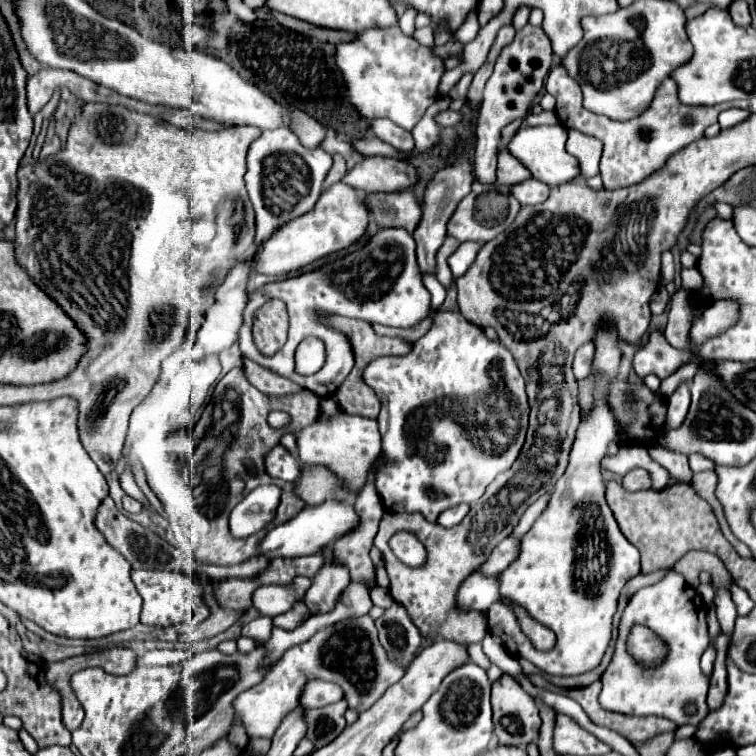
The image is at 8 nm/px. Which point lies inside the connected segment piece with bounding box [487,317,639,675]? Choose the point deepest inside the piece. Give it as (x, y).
(572, 564)

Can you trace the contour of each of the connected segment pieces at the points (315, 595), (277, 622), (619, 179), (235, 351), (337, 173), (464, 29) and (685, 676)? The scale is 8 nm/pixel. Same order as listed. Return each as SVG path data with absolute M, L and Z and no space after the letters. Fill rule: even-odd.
M327 547L327 551L323 551L323 565L317 571L317 575L313 577L313 585L311 589L305 593L303 603L309 607L311 613L325 613L329 611L337 597L343 593L343 589L349 585L351 577L347 567L343 567L341 563L337 563L333 559L331 547Z
M295 601L293 607L291 607L287 613L283 613L281 617L275 617L275 619L273 619L273 627L281 627L281 629L285 629L285 631L293 631L293 629L299 627L309 615L311 615L311 613L307 611L307 607L305 607L301 601Z
M563 67L551 69L551 73L547 75L547 81L545 81L545 89L547 89L547 93L551 93L557 99L555 113L557 113L559 123L565 129L577 129L585 135L591 135L591 137L597 137L597 139L603 141L605 147L603 147L603 157L601 157L599 171L601 171L605 189L629 187L633 183L643 181L655 169L663 167L663 163L667 161L669 155L673 155L675 151L683 149L685 145L701 139L703 131L709 125L715 123L715 107L687 107L687 105L679 103L679 99L675 97L675 81L673 79L665 79L657 87L655 99L651 101L647 111L643 111L639 117L633 117L629 121L611 121L605 115L597 115L597 113L587 111L581 103L579 83L573 81L565 73ZM685 115L693 117L693 125L683 125ZM641 127L651 129L651 139L649 141L641 141L641 137L639 137Z
M237 343L233 344L229 348L229 353L228 354L220 354L220 363L222 366L222 371L221 374L216 381L216 383L219 382L219 380L227 374L231 369L235 367L241 367L242 366L242 355L239 350L239 346Z
M335 155L335 157L333 157L333 167L331 167L331 171L329 171L327 179L325 179L323 189L327 189L329 185L333 185L333 183L337 183L337 181L341 181L341 179L343 179L343 175L347 173L345 163L346 161L343 159L343 157L341 157L341 155Z
M473 9L467 16L465 23L455 32L454 37L463 45L471 42L477 36L480 29L477 19L477 9Z
M667 571L665 579L643 587L639 593L635 593L619 621L619 637L615 645L615 653L611 663L607 665L605 673L601 675L603 689L599 693L599 703L607 711L617 711L617 713L627 713L627 715L657 715L675 721L677 727L683 725L697 725L709 711L707 707L707 689L709 689L709 679L703 677L699 669L699 659L703 651L707 649L709 635L707 635L707 607L699 593L683 579L681 573L677 571ZM633 623L641 623L651 627L661 639L667 641L669 645L669 655L665 663L653 671L643 671L629 655L625 649L625 639L627 639L627 629ZM695 701L697 703L697 715L687 717L683 713L683 707Z

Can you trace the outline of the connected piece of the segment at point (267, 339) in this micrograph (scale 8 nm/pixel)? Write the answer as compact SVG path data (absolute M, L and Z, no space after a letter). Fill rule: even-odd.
M279 299L267 301L253 319L253 339L263 355L273 355L287 341L287 309Z

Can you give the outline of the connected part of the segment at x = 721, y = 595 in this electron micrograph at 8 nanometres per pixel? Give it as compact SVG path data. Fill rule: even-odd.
M721 587L715 589L715 607L717 607L717 619L721 623L721 631L725 631L731 637L737 611L735 611L735 605L731 601L729 591L723 591Z

